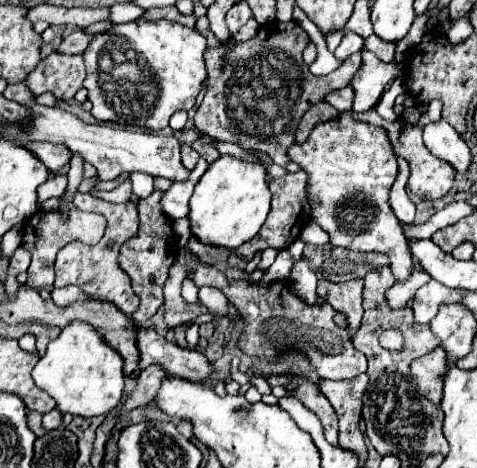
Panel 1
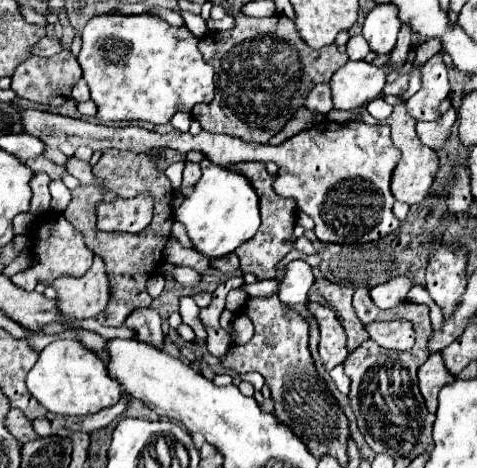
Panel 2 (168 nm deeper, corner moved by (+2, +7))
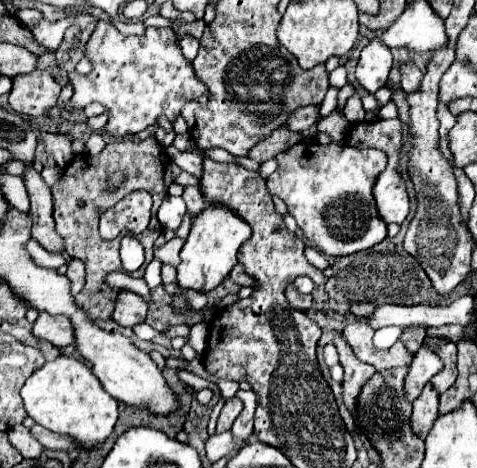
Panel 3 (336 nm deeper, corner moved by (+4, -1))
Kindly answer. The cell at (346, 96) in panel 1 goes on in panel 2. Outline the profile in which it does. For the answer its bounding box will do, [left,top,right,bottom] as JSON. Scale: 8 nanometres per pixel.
[304,84,332,114]

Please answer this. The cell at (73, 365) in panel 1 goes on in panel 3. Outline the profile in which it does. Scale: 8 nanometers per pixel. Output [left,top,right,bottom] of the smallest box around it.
[20,354,118,448]

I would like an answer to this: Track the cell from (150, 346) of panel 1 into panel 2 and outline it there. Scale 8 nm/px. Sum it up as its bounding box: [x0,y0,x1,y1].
[124,308,162,348]

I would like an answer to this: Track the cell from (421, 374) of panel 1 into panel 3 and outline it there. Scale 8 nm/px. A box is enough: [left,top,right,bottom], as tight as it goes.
[412,384,438,438]

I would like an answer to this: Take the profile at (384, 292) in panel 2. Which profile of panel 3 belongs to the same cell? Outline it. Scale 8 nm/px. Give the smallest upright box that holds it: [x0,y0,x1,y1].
[350,302,376,316]

